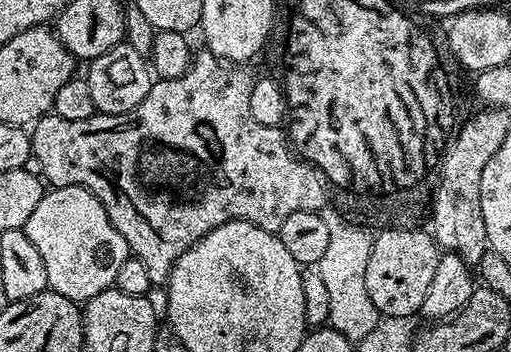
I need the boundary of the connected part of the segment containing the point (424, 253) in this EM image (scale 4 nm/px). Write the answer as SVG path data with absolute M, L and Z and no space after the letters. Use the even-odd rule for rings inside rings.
M384 230L372 239L370 261L366 263L366 292L374 300L381 316L399 320L420 314L422 300L430 292L430 280L434 280L434 268L438 268L441 251L436 239L424 230Z

